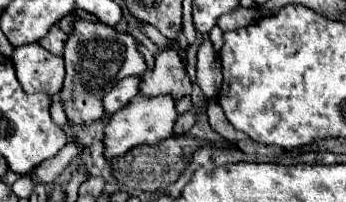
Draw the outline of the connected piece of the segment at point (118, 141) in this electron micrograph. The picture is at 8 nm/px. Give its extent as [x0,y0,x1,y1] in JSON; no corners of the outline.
[103,95,179,161]

